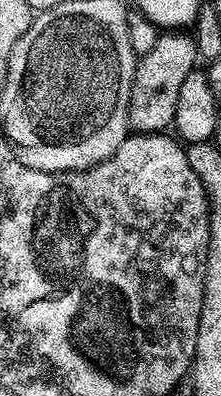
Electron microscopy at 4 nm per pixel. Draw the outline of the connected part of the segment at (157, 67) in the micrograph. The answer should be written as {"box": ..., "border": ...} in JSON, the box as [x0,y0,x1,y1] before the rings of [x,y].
{"box":[128,34,198,134],"border":[[[160,34],[150,54],[136,61],[136,73],[130,90],[128,127],[136,134],[160,134],[173,127],[172,119],[178,104],[178,90],[186,82],[186,74],[194,71],[198,64],[196,42],[188,34]]]}

